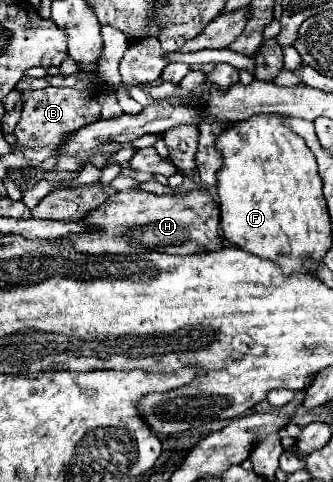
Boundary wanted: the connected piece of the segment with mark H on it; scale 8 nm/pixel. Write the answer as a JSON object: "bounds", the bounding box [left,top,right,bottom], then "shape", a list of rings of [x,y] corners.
{"bounds":[69,190,223,254],"shape":[[[125,190],[117,192],[91,216],[83,218],[87,224],[99,224],[103,232],[85,232],[83,236],[69,236],[79,252],[87,254],[141,254],[141,252],[165,252],[165,254],[197,254],[211,252],[223,246],[223,238],[219,234],[219,204],[207,190],[193,190],[189,194],[149,194],[145,190]]]}

